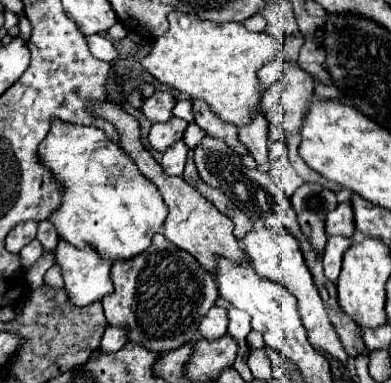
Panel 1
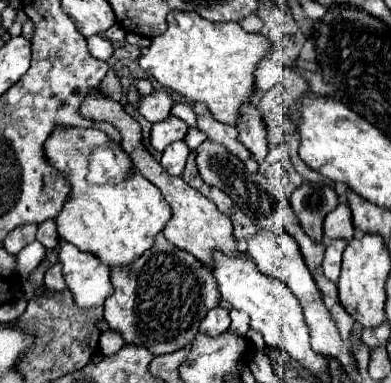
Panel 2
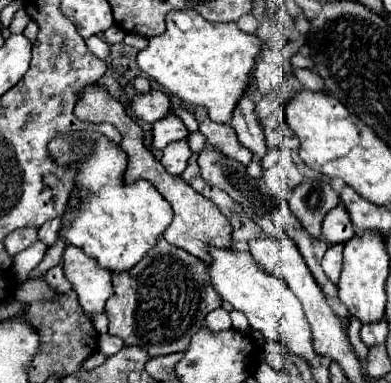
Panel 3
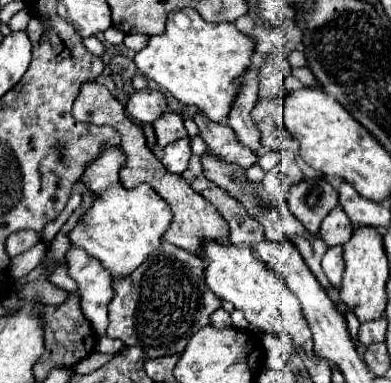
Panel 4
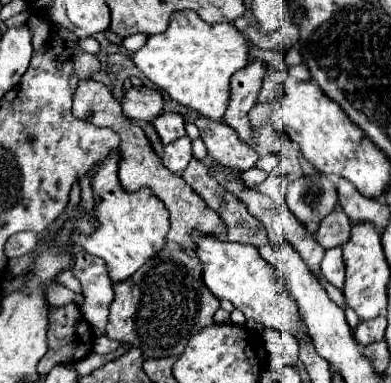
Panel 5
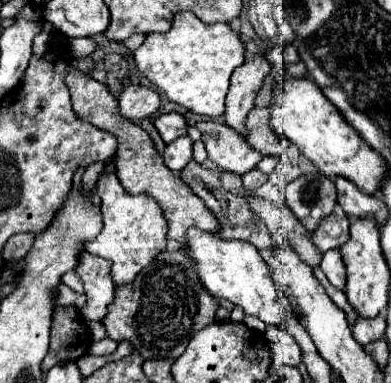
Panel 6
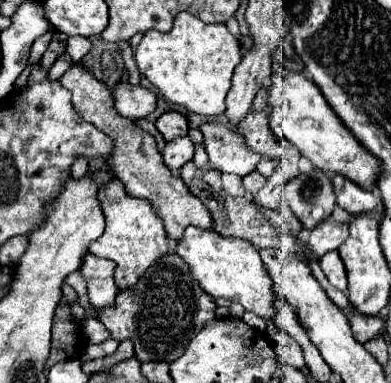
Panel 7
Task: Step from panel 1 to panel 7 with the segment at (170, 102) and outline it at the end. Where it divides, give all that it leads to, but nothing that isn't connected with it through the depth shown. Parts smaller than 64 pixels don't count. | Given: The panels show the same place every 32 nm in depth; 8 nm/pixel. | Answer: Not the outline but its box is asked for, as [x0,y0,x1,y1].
[114,82,158,120]

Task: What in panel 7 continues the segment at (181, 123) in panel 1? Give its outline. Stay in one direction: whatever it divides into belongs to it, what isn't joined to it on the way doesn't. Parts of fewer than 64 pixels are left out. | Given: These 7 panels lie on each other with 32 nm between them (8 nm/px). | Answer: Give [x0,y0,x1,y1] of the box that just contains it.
[156,112,188,142]

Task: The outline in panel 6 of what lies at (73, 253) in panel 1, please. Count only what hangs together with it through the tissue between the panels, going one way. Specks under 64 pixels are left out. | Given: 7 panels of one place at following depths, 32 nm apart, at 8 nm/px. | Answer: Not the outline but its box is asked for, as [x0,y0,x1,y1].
[76,252,114,322]

